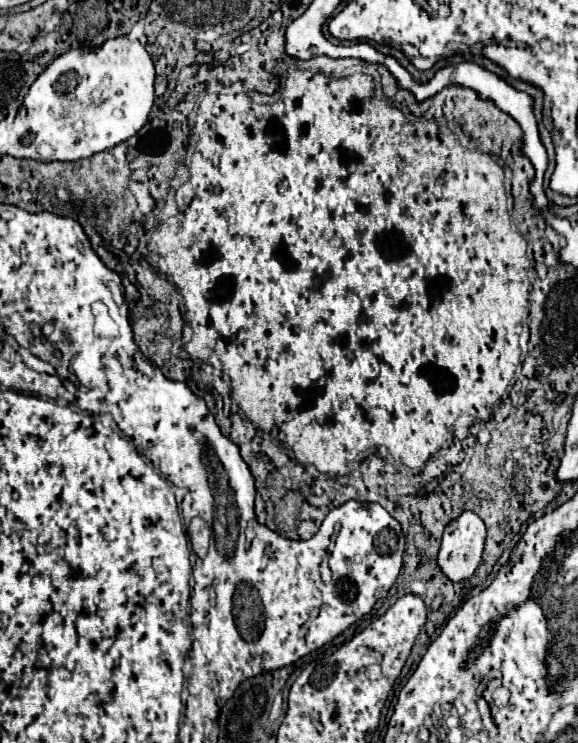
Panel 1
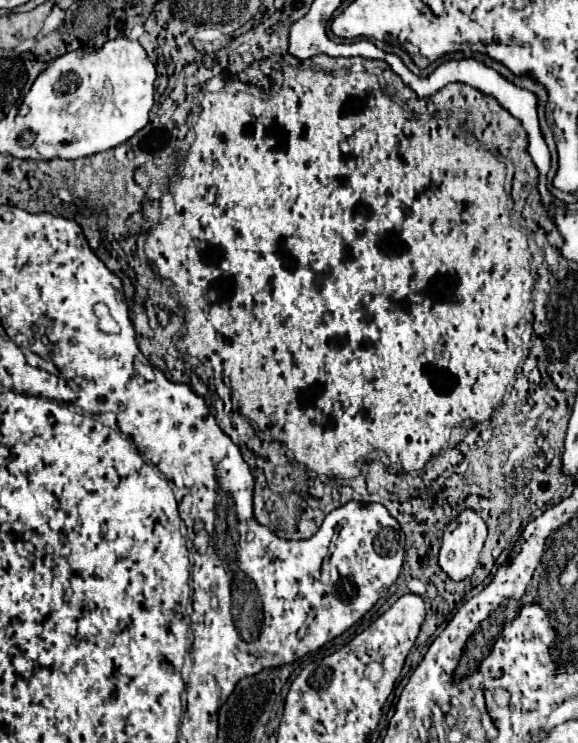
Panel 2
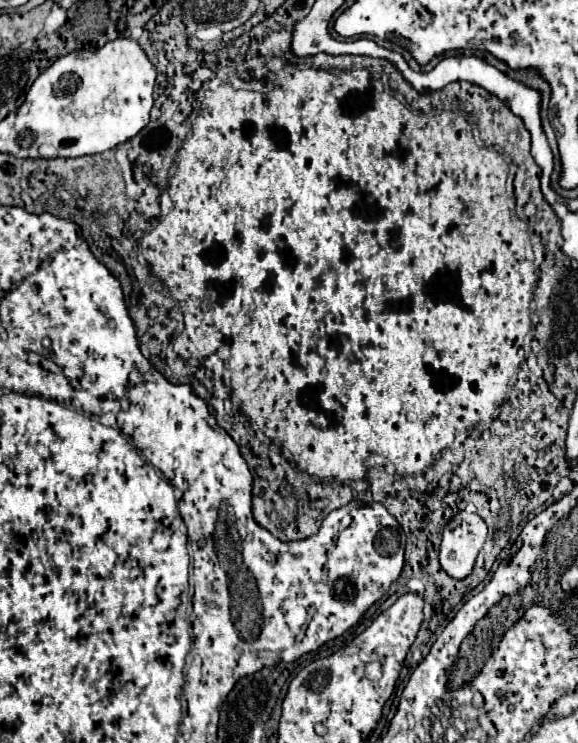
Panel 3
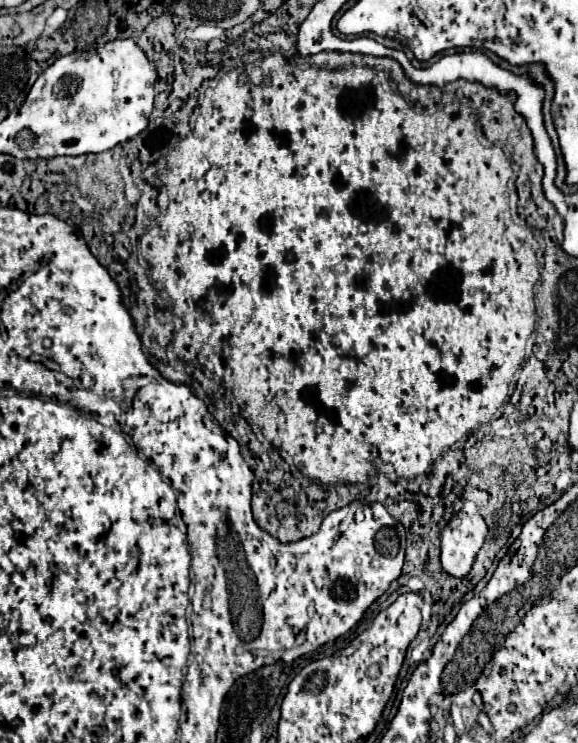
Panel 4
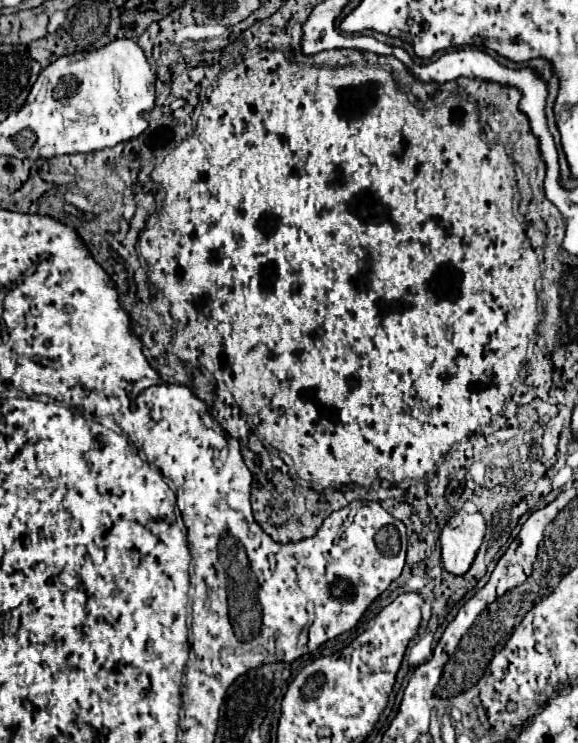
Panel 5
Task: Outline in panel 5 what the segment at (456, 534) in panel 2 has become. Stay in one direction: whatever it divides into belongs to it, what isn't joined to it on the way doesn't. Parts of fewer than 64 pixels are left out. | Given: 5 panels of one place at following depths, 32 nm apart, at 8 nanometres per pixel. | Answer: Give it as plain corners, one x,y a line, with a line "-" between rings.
456,512
442,530
442,566
454,576
464,576
484,540
486,522
480,512

